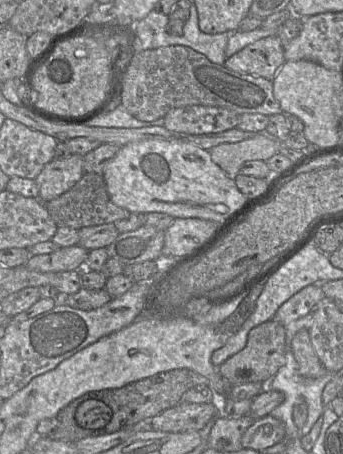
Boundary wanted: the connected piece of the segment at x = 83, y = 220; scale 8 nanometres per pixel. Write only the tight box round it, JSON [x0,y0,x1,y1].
[43,173,130,230]

